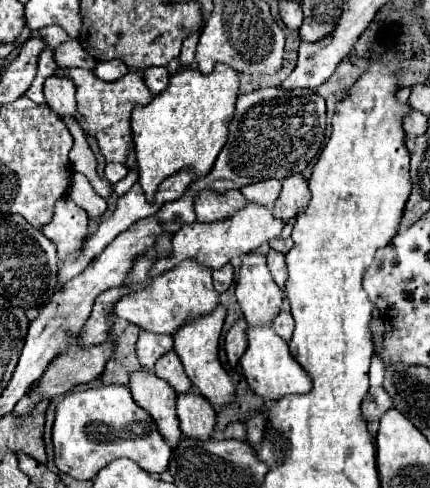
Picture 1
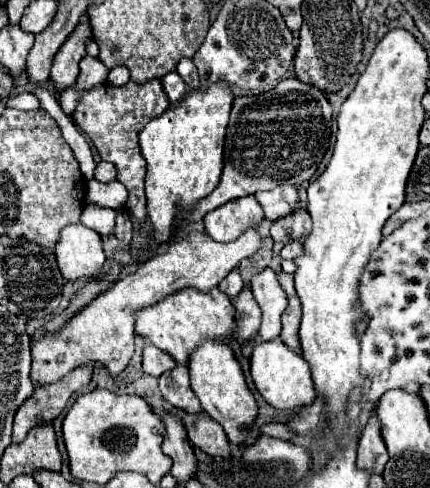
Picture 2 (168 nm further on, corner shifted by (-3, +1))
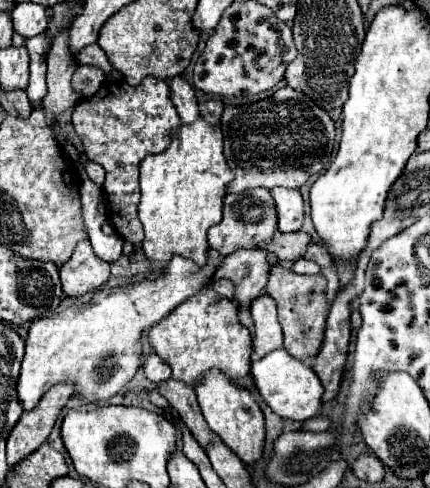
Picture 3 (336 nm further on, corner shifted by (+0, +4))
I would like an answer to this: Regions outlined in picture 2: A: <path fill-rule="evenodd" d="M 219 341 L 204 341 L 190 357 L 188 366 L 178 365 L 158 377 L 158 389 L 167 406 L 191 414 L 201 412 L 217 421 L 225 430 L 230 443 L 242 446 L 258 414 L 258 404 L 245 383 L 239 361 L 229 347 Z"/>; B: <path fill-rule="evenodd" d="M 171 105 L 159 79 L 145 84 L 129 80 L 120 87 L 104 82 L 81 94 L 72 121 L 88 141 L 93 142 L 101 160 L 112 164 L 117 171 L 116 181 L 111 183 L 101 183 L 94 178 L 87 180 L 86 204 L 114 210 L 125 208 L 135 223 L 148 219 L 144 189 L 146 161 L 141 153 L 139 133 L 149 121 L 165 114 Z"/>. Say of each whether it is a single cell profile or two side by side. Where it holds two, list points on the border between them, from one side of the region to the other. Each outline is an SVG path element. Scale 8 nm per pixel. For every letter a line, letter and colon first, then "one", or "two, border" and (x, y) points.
A: two, border (188, 366), (190, 388), (198, 399), (202, 411)
B: two, border (116, 180), (127, 191), (124, 207)

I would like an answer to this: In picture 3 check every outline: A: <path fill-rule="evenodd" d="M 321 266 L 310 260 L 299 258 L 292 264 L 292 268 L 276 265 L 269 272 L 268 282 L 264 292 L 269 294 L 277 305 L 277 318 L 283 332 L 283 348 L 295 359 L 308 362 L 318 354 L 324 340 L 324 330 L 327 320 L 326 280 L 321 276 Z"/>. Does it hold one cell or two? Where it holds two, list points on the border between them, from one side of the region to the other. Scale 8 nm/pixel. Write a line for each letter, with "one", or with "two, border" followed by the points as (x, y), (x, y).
A: two, border (291, 269), (301, 274), (320, 274)

